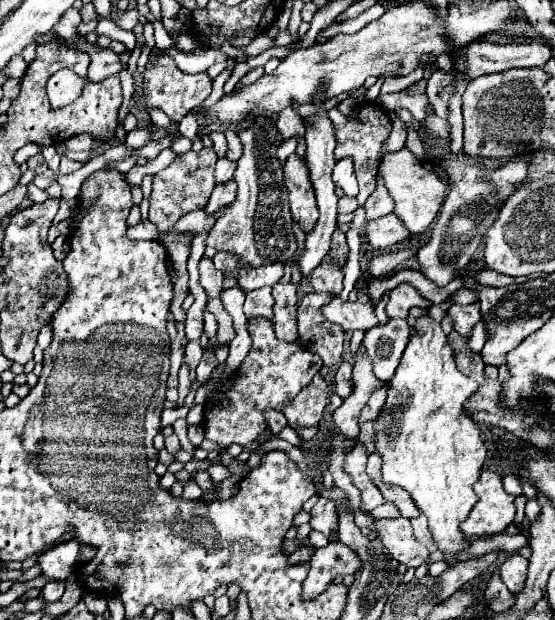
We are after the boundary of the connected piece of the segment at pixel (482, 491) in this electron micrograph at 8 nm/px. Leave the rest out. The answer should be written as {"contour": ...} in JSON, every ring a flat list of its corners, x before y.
{"contour":[[481,471,477,483,473,485,473,491,477,493,477,503,473,505,467,521,463,521,461,531,465,537,475,537,475,535,485,535,485,533,501,533,505,531,505,527,513,521,515,517,515,507,513,507,513,495,509,495,503,485,501,485,501,477,493,471]]}

